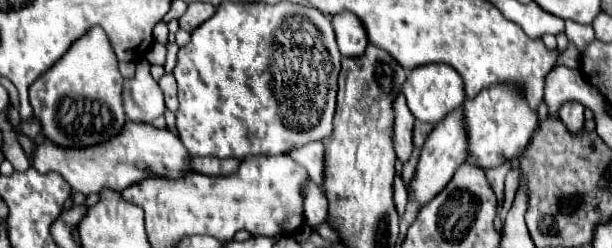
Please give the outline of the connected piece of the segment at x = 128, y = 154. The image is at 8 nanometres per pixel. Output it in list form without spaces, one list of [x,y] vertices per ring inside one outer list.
[[[127,120],[123,130],[107,140],[99,142],[99,146],[83,146],[83,148],[63,148],[55,146],[49,138],[39,138],[33,152],[33,168],[41,174],[57,172],[61,174],[73,192],[81,192],[85,196],[97,194],[103,188],[125,190],[127,186],[149,178],[151,174],[179,178],[187,172],[187,148],[181,146],[179,136],[169,130],[159,130],[145,122]]]

